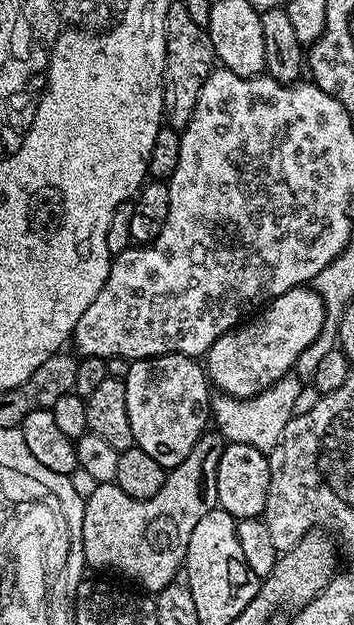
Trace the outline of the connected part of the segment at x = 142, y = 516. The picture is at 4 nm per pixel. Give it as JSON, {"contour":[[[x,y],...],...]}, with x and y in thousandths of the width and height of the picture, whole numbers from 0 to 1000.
{"contour":[[[576,691],[545,710],[545,723],[469,754],[463,778],[427,798],[367,797],[325,771],[268,776],[234,806],[237,901],[268,912],[316,912],[415,947],[446,947],[486,936],[494,917],[520,910],[545,845],[556,845],[568,826],[610,814],[619,802],[613,742],[633,712],[621,693]]]}

